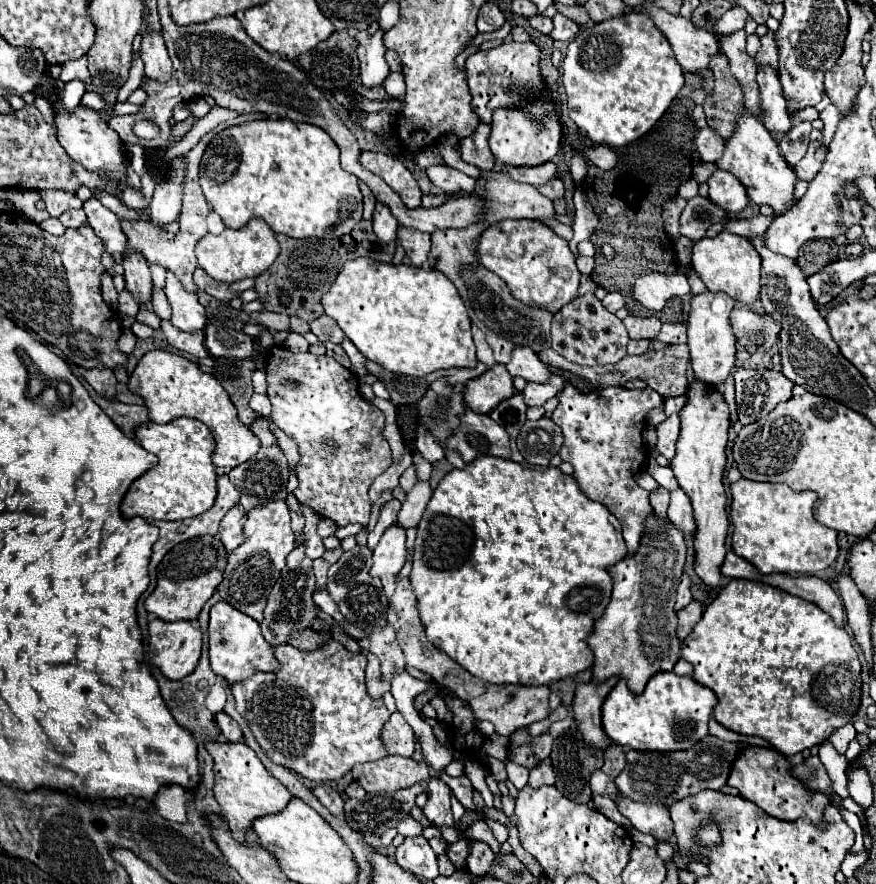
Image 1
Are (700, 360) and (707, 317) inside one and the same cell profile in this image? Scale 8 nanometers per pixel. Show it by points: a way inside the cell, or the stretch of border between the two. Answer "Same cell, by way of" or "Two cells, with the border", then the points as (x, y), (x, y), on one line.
Same cell, by way of (700, 322)

